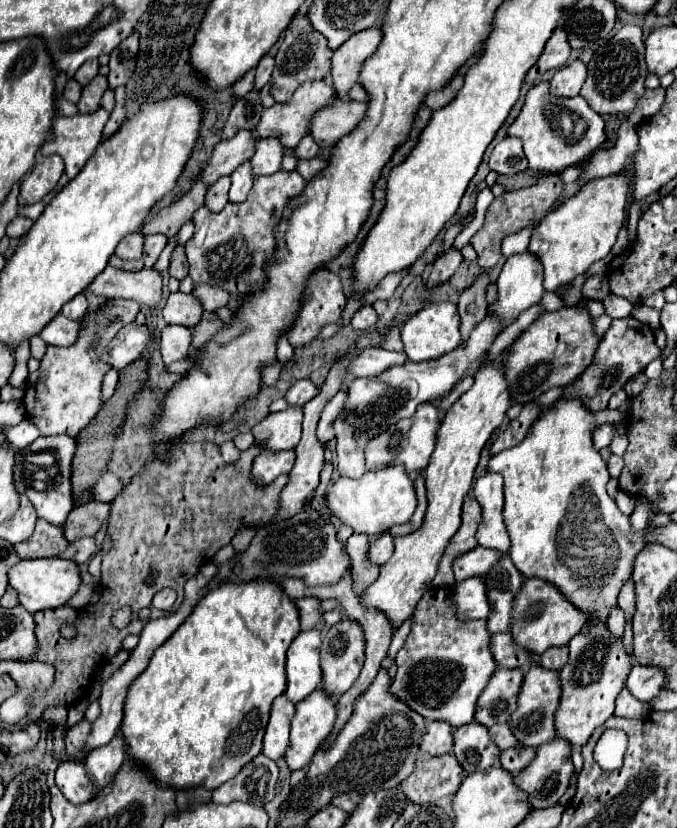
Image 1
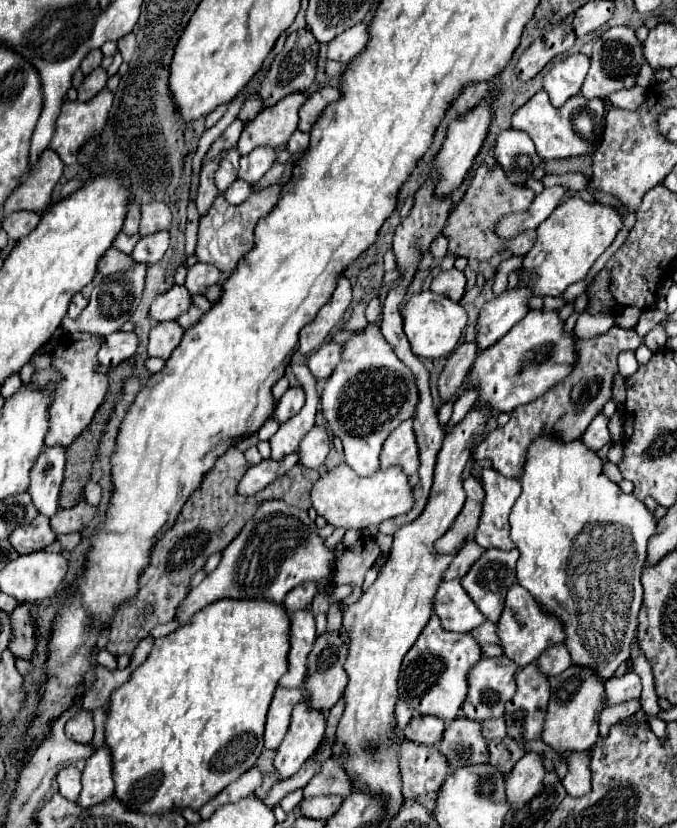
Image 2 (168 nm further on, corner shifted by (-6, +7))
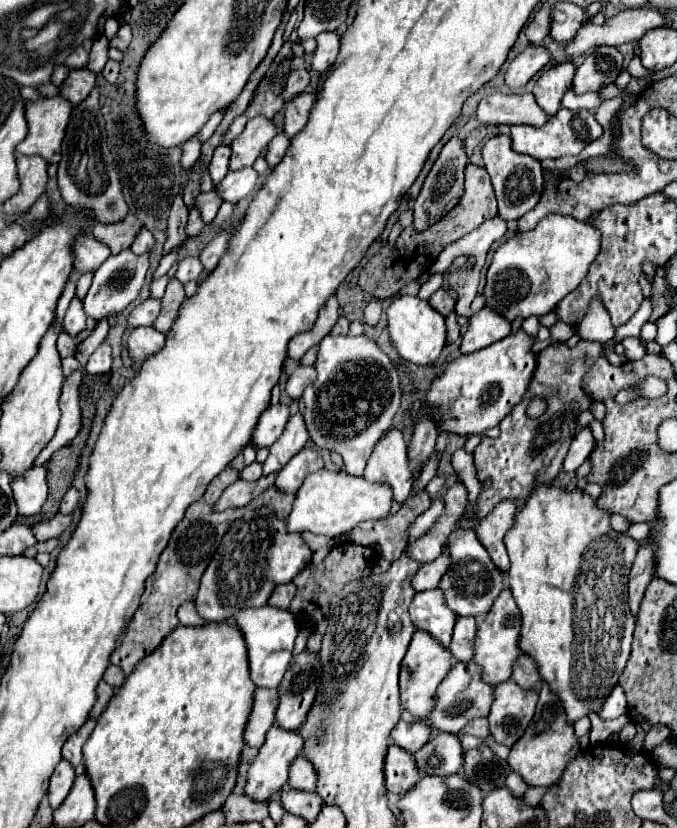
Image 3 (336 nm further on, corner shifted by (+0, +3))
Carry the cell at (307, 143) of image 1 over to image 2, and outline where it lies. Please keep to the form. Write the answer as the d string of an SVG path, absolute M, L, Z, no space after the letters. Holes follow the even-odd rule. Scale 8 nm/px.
M296 131L288 141L288 151L290 153L304 153L308 149L308 145L310 145L310 135Z

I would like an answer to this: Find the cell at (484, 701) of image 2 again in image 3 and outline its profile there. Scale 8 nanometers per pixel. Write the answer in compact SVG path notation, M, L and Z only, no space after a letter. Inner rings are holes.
M474 661L468 663L456 663L448 675L444 677L444 681L440 683L438 691L436 691L436 705L428 715L428 721L438 729L438 731L446 731L446 733L458 733L470 719L474 717L486 717L488 709L492 705L492 689L490 685L484 685L484 681L480 681L480 669L476 669Z

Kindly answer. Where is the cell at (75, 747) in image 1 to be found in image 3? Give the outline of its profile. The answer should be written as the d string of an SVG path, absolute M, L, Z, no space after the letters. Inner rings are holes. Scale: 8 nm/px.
M88 719L86 725L80 727L80 729L64 743L64 747L62 747L62 759L70 761L74 767L80 765L80 761L82 761L82 745L84 745L86 739L90 737L90 733L94 731L94 725L96 725L96 721L94 721L94 719Z

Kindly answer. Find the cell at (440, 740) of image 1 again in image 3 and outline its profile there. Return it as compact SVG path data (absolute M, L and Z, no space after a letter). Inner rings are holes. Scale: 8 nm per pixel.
M400 721L392 733L390 733L392 741L402 747L404 751L408 753L416 753L428 739L430 739L430 733L424 725L420 723L406 723L406 721Z

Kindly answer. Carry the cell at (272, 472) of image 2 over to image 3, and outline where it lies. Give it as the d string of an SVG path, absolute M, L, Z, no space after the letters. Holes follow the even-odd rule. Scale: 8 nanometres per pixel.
M242 479L234 481L232 485L228 485L222 493L222 497L216 501L214 511L226 511L230 507L242 507L248 505L252 501L252 487L254 483L246 483Z

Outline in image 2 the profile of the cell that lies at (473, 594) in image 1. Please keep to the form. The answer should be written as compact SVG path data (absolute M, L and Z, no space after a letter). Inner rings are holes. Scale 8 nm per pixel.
M462 579L442 581L436 593L436 607L434 611L442 619L442 627L450 631L472 631L482 621L486 621L486 615L474 605L466 589L462 587Z

